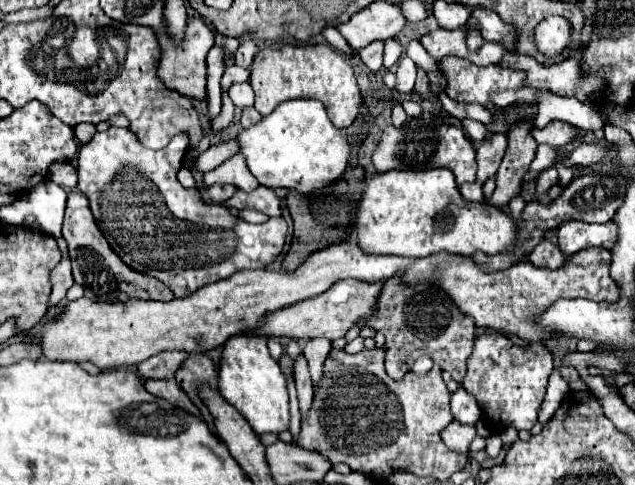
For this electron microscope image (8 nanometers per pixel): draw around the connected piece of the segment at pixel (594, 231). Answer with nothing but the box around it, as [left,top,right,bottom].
[557,220,619,258]

